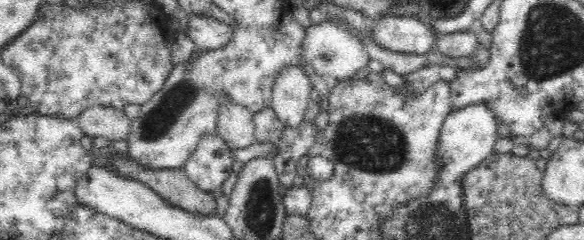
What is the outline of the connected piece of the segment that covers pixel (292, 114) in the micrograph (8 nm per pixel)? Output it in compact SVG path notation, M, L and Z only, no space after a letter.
M285 66L276 76L271 92L271 108L286 127L297 127L308 106L310 79L301 66Z

